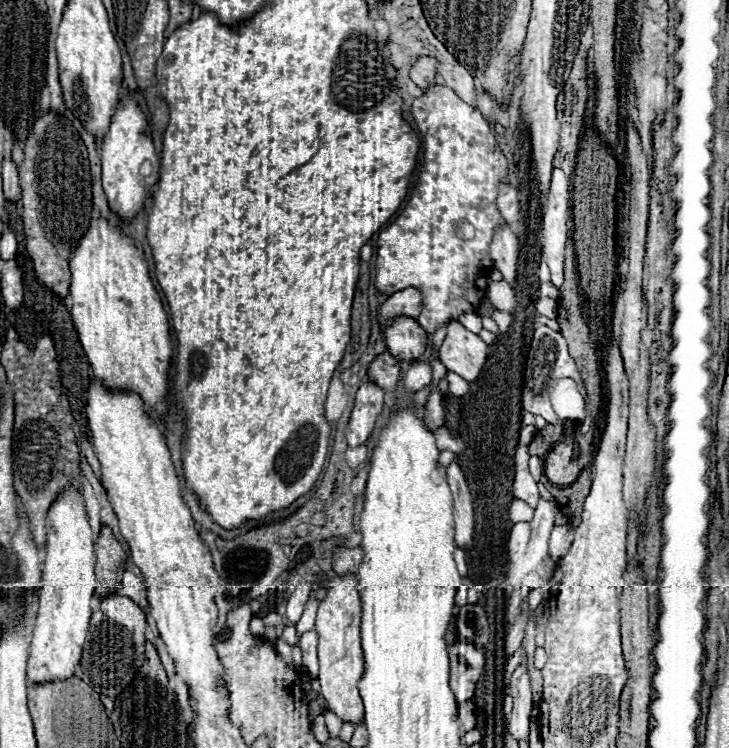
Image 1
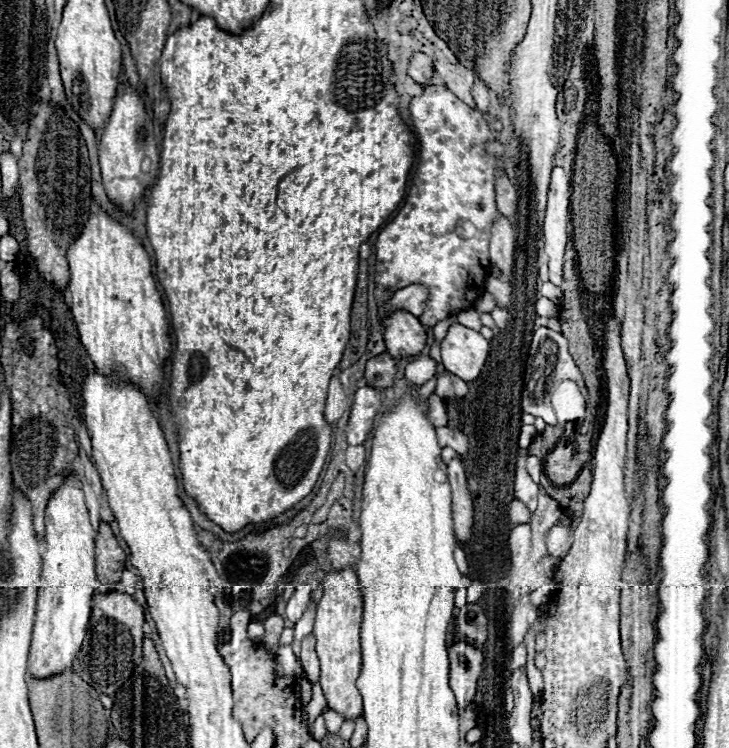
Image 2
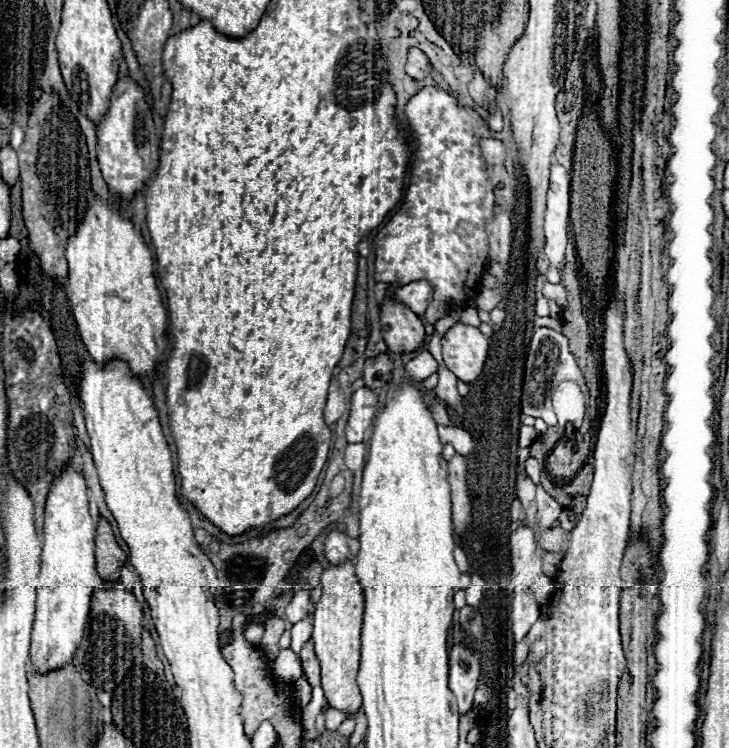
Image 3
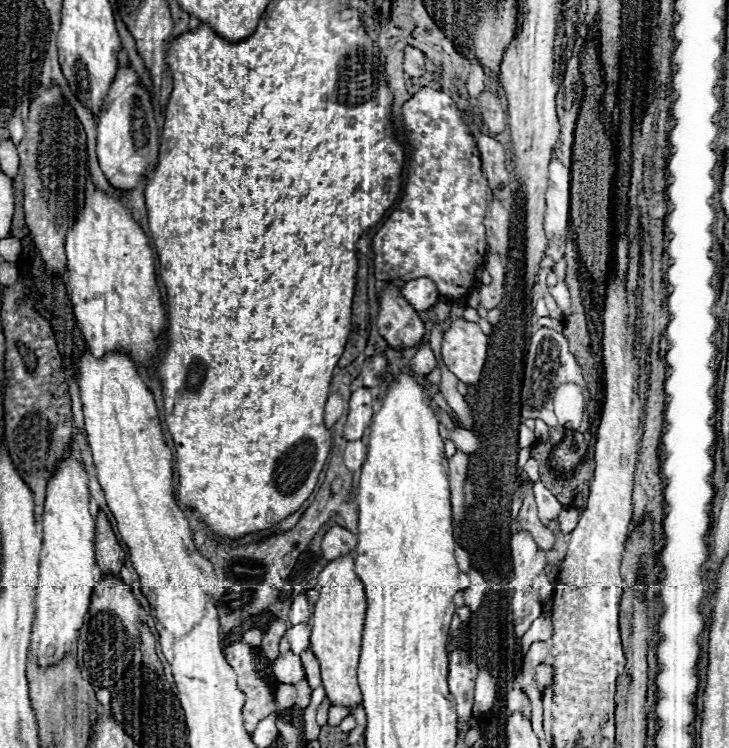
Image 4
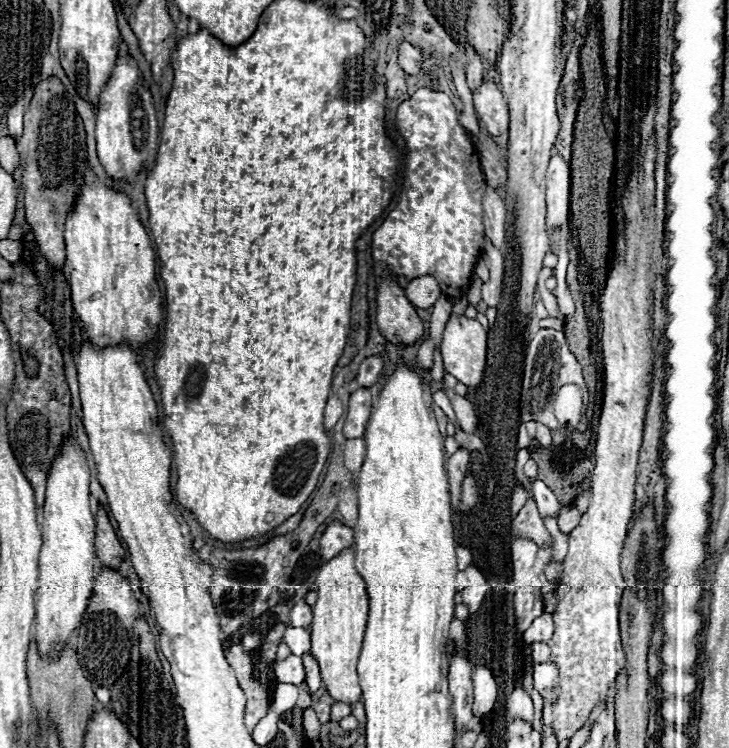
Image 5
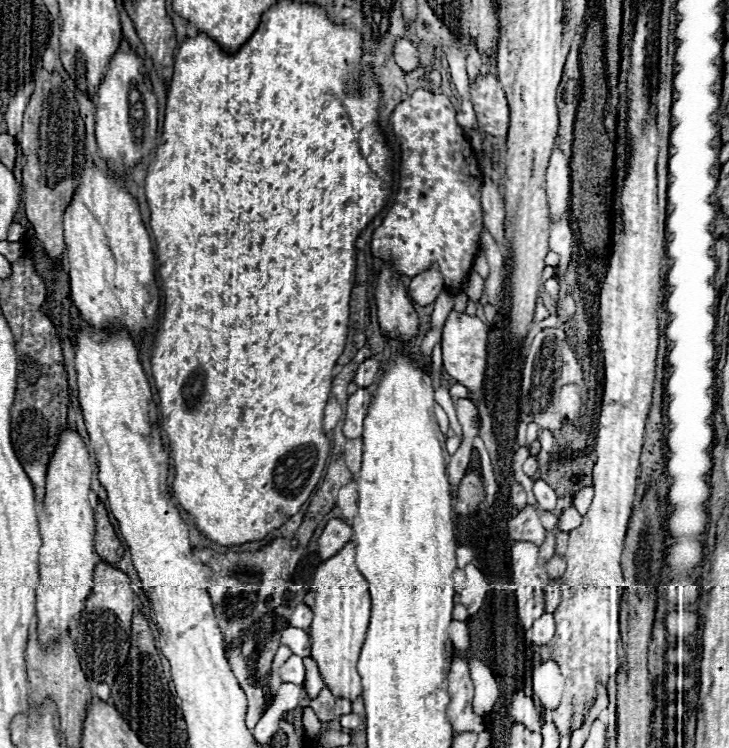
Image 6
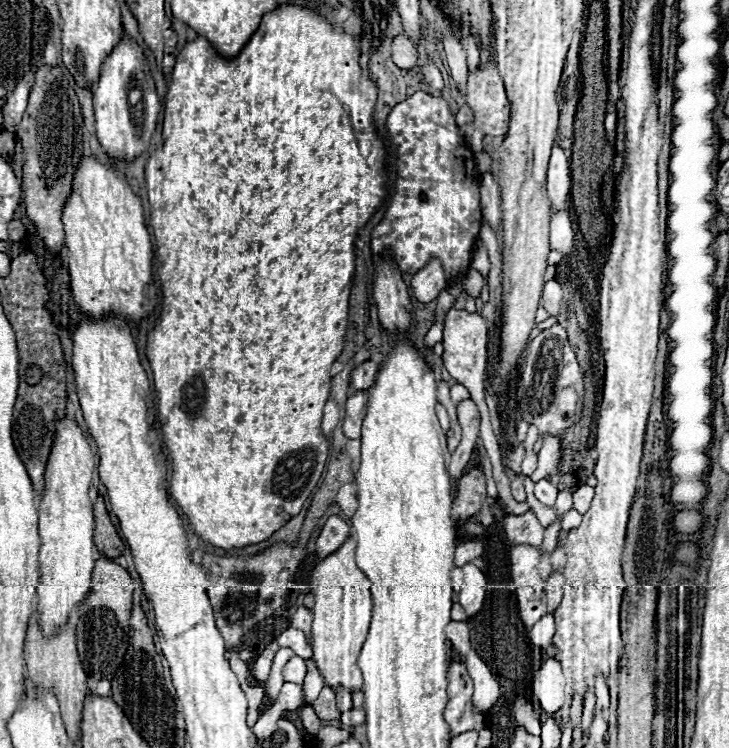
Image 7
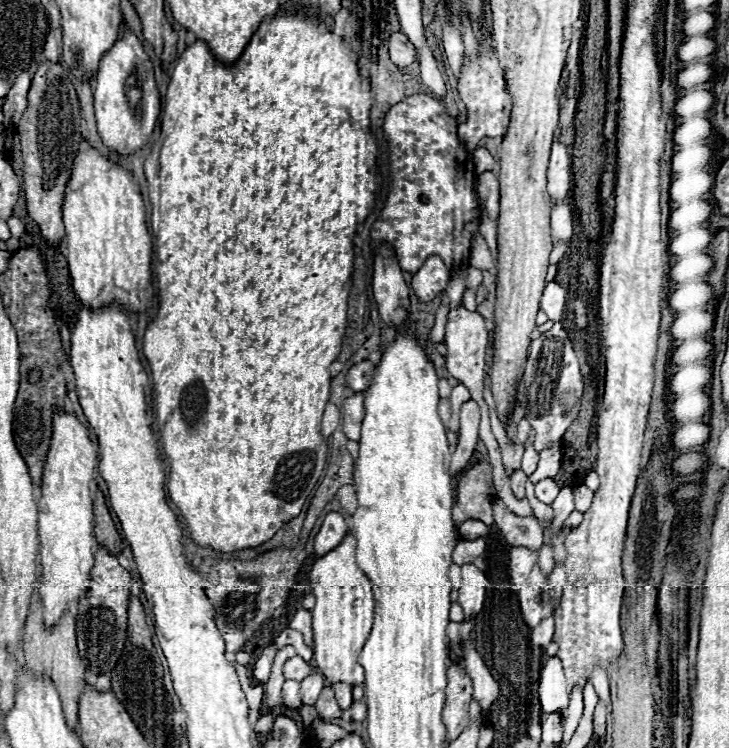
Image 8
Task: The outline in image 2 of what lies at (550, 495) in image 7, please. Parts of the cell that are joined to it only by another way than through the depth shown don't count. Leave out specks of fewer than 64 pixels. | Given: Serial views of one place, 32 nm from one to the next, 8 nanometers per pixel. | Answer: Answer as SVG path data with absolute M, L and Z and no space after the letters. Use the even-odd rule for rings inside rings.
M540 492L538 494L538 508L532 518L532 560L534 562L538 562L546 556L546 546L544 546L546 532L558 524L560 514L562 514L562 506L554 498L550 498L548 494Z

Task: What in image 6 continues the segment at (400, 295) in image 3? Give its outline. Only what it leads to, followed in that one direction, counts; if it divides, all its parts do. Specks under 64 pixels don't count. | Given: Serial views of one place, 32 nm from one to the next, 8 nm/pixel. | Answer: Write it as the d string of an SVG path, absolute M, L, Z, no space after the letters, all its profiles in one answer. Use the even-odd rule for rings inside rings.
M432 264L428 270L424 270L412 278L408 294L416 304L426 306L426 304L432 304L442 290L444 290L444 280L442 280L440 268L438 268L438 264Z

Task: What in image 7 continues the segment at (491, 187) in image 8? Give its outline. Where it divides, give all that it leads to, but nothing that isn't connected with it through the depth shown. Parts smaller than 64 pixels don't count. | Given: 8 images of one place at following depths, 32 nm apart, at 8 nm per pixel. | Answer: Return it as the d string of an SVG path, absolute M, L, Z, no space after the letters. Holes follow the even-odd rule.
M484 172L480 176L480 196L482 196L482 212L484 218L492 224L492 228L496 232L500 232L500 186L494 180L494 176L490 172Z

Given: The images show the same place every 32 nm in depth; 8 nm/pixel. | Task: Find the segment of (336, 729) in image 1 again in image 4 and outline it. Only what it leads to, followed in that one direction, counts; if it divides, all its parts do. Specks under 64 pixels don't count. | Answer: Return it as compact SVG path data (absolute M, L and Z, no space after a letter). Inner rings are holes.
M330 706L328 724L330 726L338 726L342 722L342 718L346 718L348 714L350 714L350 708L346 708L346 706Z

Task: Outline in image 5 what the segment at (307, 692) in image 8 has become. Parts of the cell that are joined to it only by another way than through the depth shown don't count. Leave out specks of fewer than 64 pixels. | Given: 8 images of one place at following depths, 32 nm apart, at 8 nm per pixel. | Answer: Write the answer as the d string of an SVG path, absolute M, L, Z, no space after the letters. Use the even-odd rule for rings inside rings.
M304 654L302 660L304 660L304 666L306 666L306 684L310 688L310 694L314 696L322 688L322 678L320 678L318 662L310 654Z

